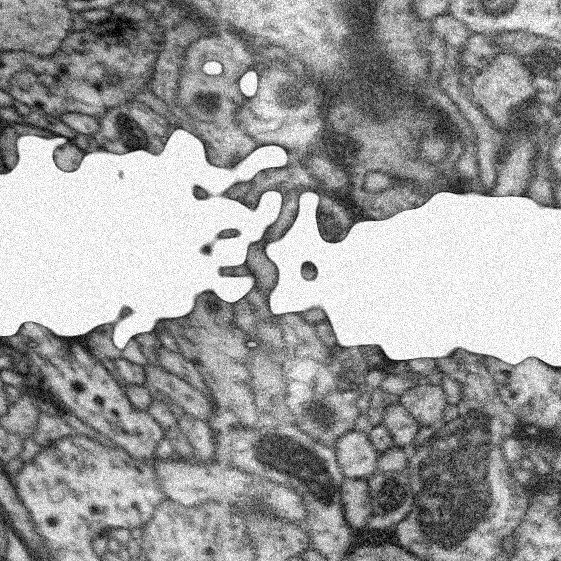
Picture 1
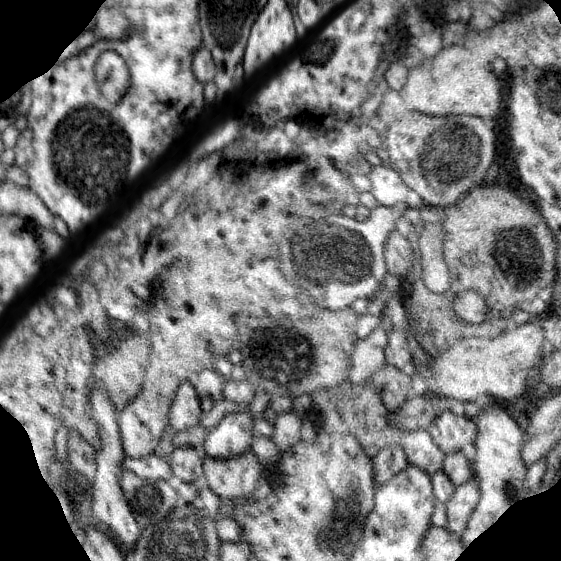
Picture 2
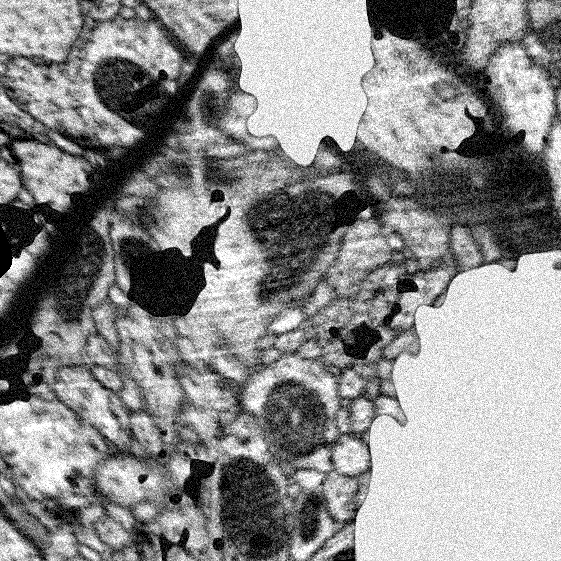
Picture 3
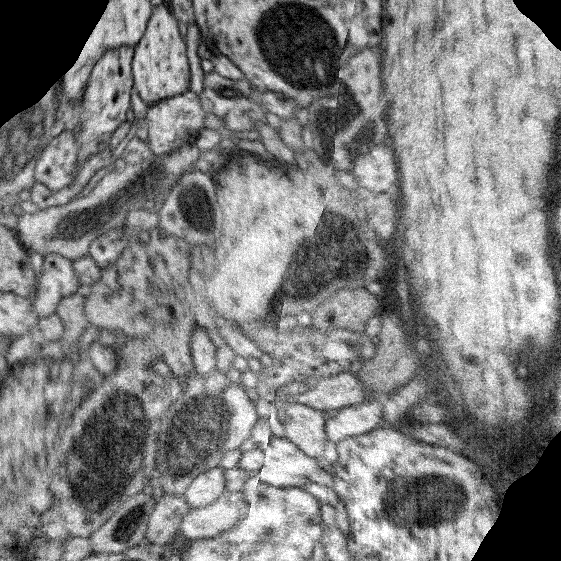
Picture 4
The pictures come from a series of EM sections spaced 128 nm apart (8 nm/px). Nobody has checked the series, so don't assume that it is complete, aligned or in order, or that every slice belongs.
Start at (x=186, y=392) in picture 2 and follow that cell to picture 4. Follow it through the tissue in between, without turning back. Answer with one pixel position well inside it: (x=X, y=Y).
(x=208, y=489)

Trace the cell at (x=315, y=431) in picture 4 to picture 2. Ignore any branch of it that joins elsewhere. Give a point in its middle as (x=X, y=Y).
(x=238, y=480)

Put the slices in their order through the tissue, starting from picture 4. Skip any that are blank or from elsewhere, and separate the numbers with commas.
4, 3, 1, 2

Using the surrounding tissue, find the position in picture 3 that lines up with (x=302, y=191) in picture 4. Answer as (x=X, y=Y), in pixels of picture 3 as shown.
(x=198, y=174)

